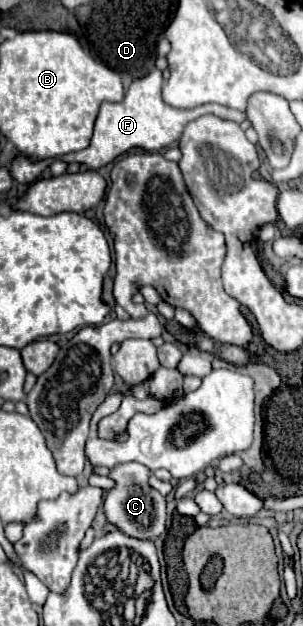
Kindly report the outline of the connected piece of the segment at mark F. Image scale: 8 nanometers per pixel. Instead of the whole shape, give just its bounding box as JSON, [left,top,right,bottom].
[59,69,247,169]

